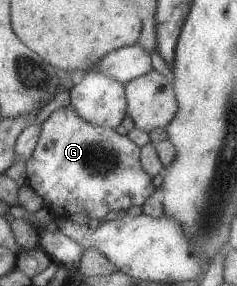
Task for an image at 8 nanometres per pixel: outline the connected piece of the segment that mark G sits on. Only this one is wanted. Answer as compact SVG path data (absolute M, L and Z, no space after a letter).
M64 106L54 110L40 124L39 138L30 159L26 160L26 184L40 196L43 206L56 220L69 218L72 214L84 213L88 219L103 220L109 212L127 210L132 206L140 206L153 195L156 188L152 186L152 178L144 172L139 162L139 147L127 136L118 135L114 129L101 128L88 124L75 114L74 108Z

